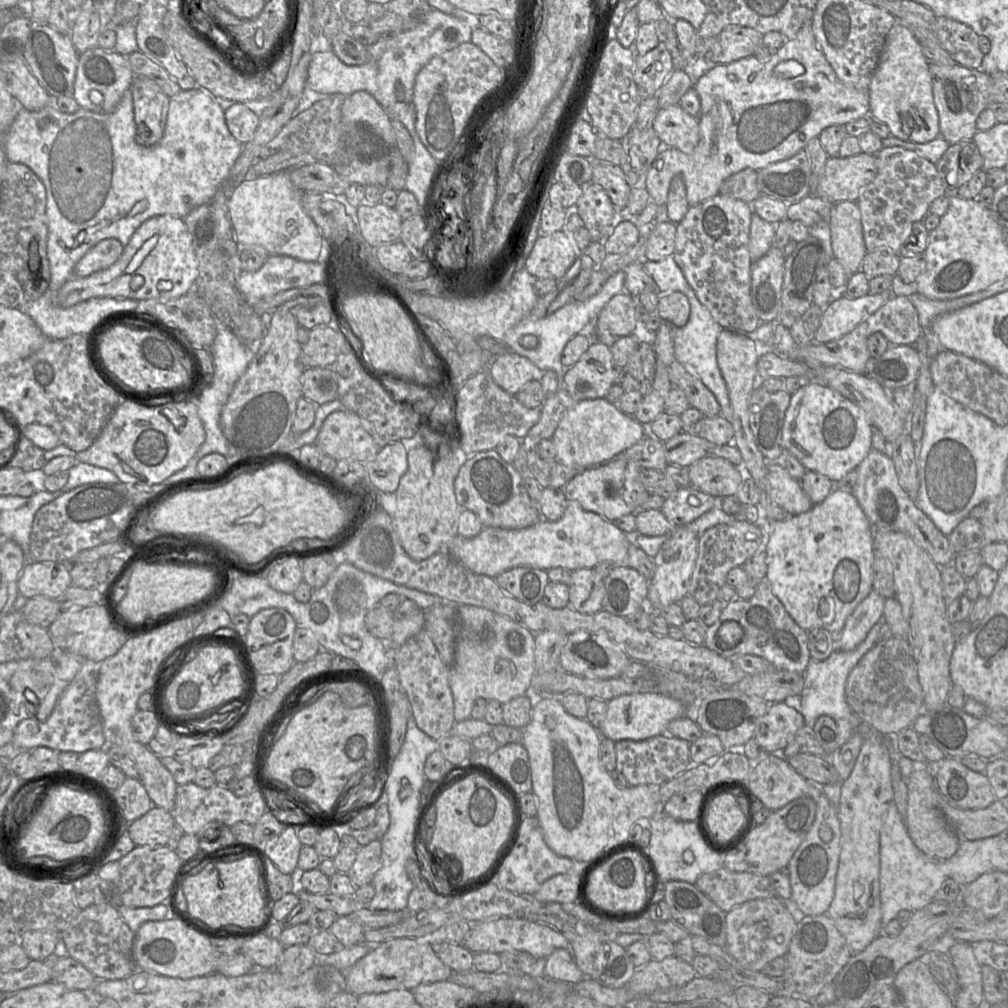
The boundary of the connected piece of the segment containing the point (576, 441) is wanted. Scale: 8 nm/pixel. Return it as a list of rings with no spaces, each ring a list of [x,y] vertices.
[[[604,397],[576,402],[565,411],[551,439],[556,448],[556,461],[570,468],[587,469],[613,460],[646,435],[648,435],[647,426],[622,412],[617,404],[609,402]]]

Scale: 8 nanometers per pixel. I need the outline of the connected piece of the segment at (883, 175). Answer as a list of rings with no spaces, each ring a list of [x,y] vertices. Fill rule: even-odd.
[[[899,146],[883,147],[875,154],[875,157],[877,161],[877,176],[862,190],[856,201],[861,212],[866,249],[867,252],[872,252],[881,247],[889,247],[895,253],[900,254],[906,236],[912,232],[912,225],[923,221],[929,214],[932,202],[948,193],[946,192],[936,165],[911,150]]]

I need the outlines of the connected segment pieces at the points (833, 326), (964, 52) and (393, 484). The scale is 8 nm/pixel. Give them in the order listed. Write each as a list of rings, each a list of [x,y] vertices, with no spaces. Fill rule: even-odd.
[[[891,290],[857,299],[833,298],[825,307],[814,342],[828,343],[853,331],[893,297]]]
[[[936,17],[934,30],[940,45],[957,64],[979,69],[984,54],[978,44],[979,35],[968,25],[947,17]]]
[[[401,441],[389,443],[365,464],[366,483],[377,492],[395,493],[408,469],[408,450]]]

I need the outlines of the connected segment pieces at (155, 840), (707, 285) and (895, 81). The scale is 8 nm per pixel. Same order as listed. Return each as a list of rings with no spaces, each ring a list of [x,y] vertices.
[[[152,806],[141,817],[130,822],[127,831],[136,846],[165,846],[174,825],[171,811]]]
[[[727,195],[716,196],[692,205],[676,224],[675,249],[672,254],[699,301],[707,307],[723,329],[752,335],[761,323],[751,299],[749,235],[752,206]]]
[[[897,22],[886,36],[868,92],[869,115],[885,123],[891,135],[898,139],[927,143],[940,135],[939,115],[932,93],[929,63],[913,33]]]

